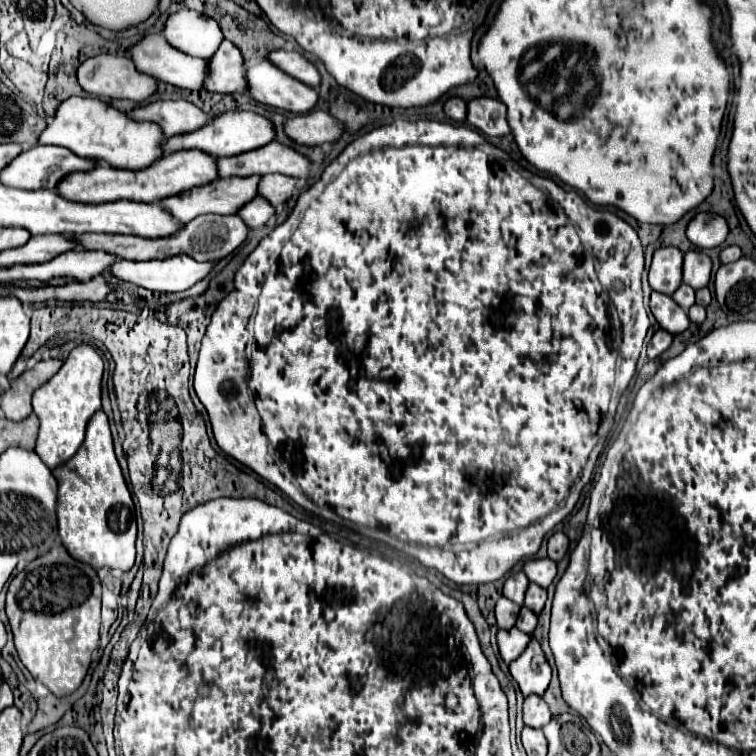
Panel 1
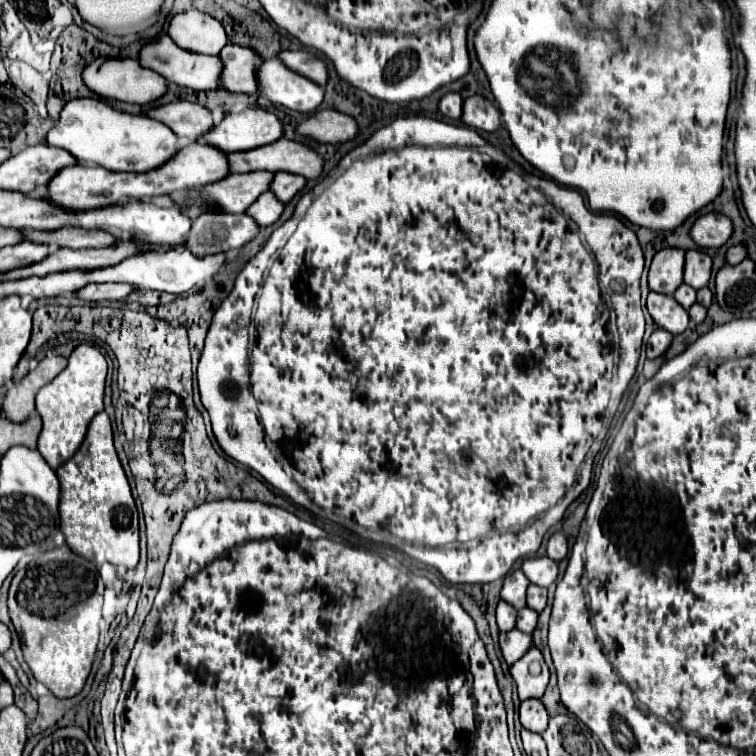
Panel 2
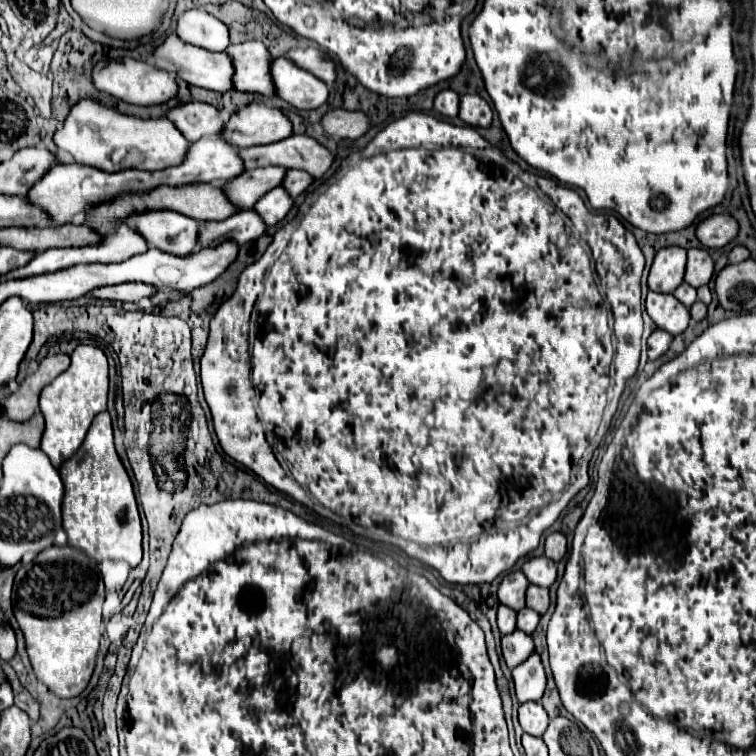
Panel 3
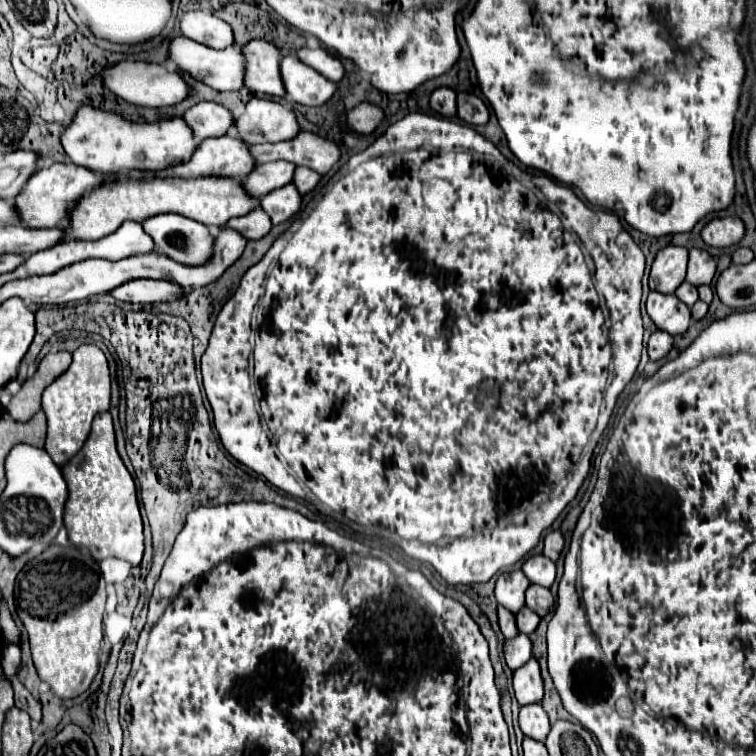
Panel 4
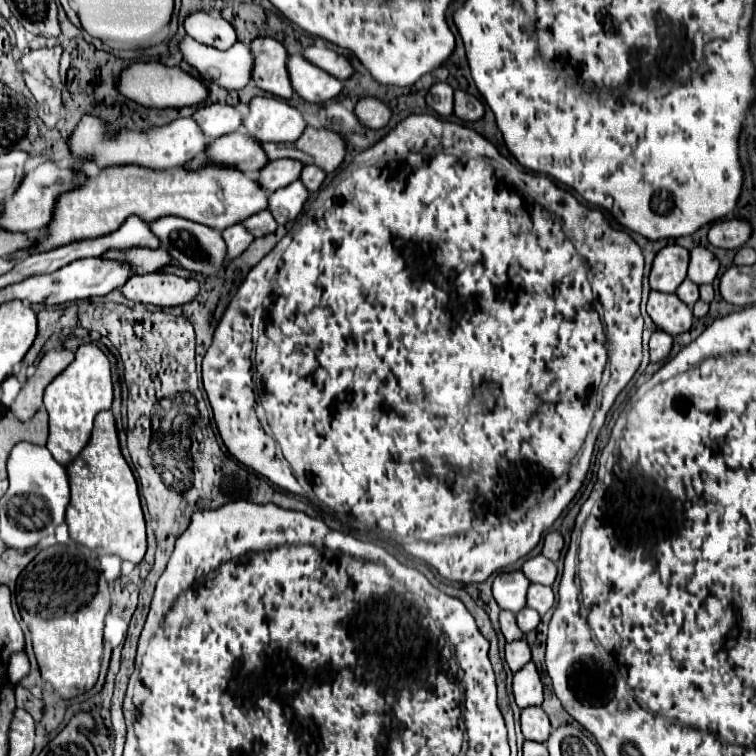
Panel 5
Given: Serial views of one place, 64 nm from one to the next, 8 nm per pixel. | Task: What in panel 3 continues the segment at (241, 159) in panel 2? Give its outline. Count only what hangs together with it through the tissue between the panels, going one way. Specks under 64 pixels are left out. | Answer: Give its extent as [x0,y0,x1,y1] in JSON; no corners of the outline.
[240,134,334,178]

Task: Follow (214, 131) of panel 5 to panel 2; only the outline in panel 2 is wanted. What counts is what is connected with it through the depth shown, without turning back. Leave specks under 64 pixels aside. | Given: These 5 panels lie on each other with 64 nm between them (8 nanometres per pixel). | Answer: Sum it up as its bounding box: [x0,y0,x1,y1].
[148,102,214,144]

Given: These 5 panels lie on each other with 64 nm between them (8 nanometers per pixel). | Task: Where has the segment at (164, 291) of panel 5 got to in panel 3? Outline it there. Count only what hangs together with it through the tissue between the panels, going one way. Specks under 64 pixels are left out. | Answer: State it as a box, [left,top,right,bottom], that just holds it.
[94,282,160,302]

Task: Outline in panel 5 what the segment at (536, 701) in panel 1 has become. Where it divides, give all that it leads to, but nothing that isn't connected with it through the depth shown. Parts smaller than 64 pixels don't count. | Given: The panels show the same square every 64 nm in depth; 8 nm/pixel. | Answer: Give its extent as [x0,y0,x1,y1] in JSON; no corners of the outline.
[520,706,552,744]

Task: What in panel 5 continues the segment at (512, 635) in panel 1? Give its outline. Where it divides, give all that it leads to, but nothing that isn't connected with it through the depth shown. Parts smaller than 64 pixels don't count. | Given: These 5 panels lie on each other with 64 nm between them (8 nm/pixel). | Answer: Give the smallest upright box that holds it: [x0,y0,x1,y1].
[506,640,530,672]

